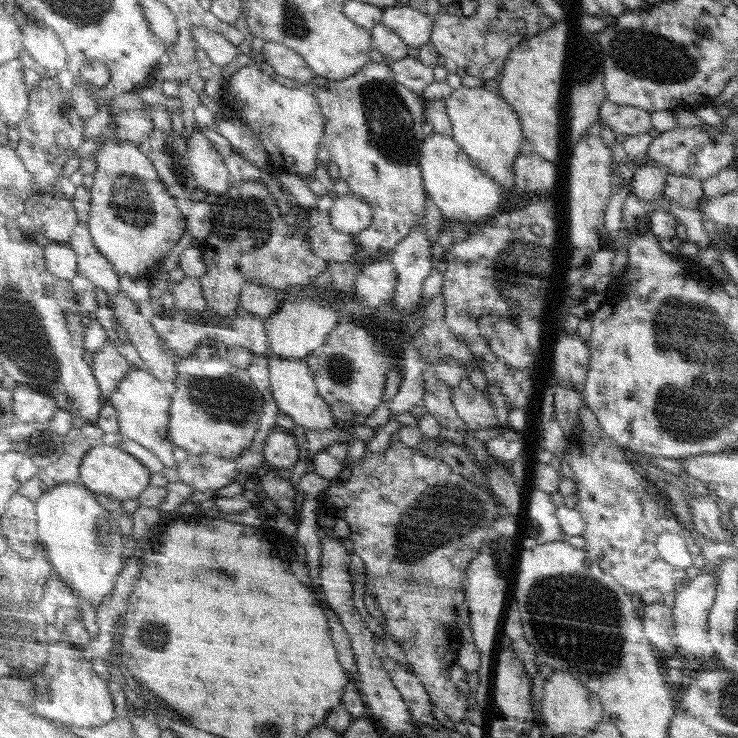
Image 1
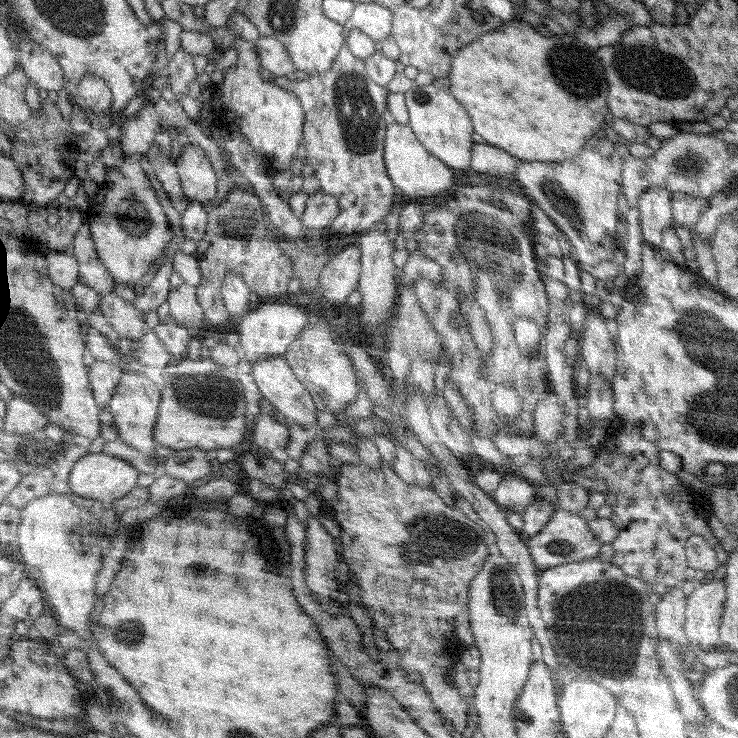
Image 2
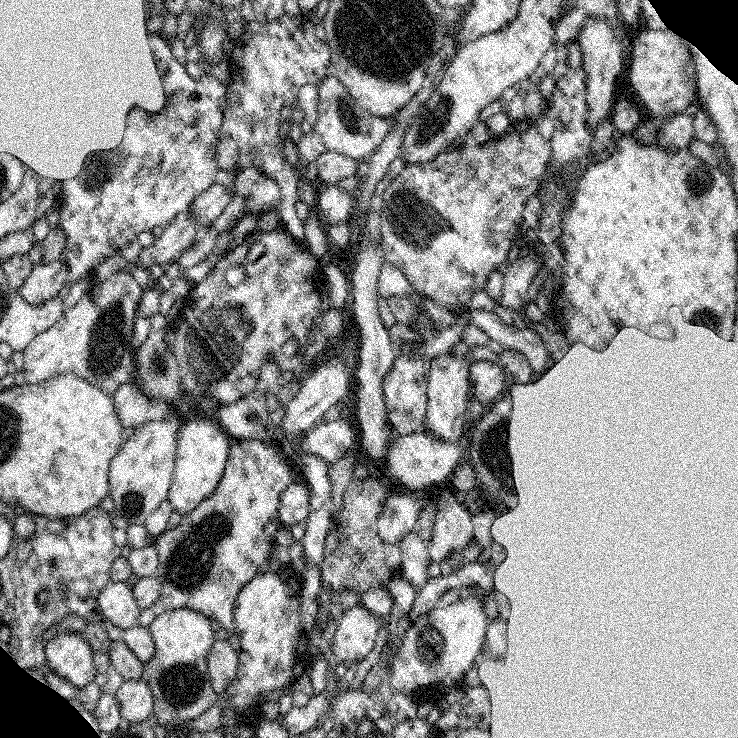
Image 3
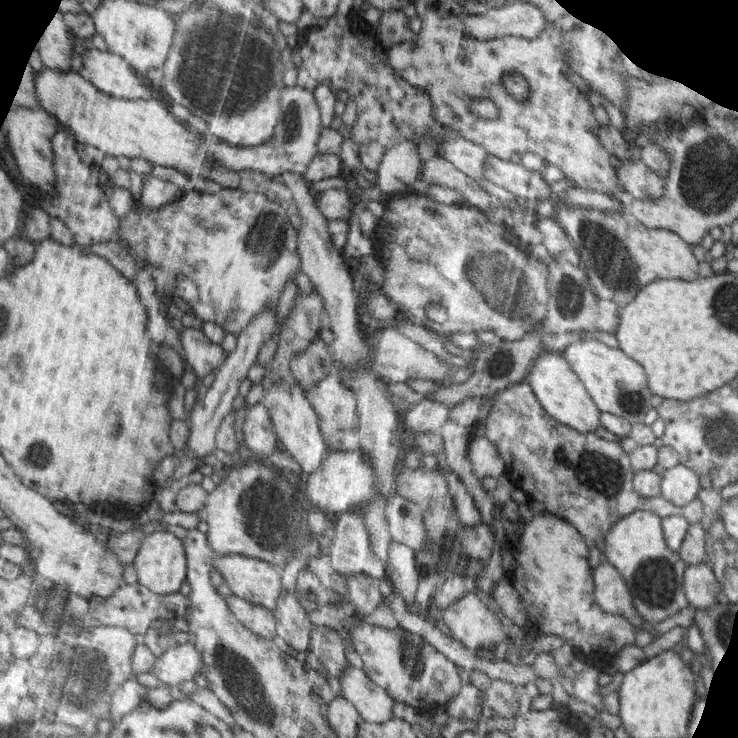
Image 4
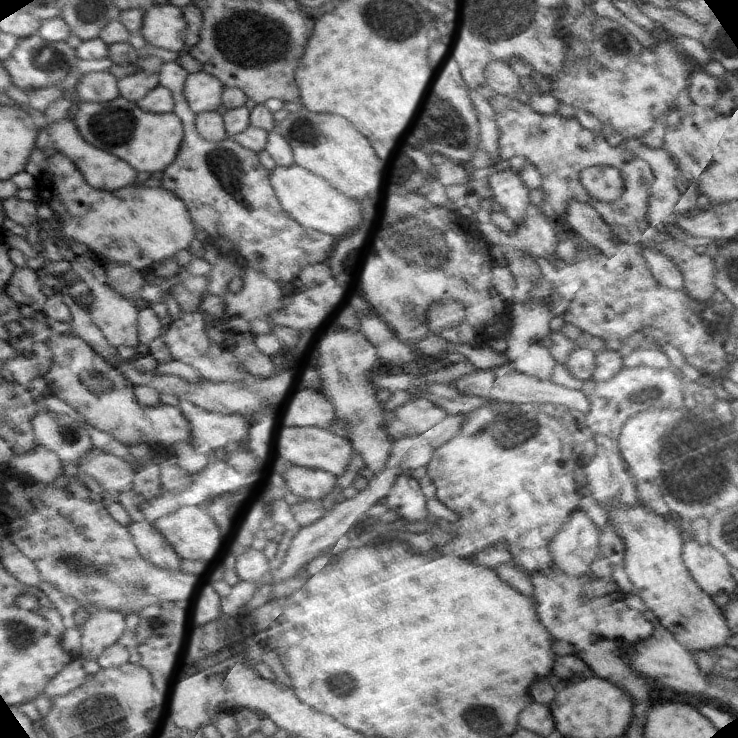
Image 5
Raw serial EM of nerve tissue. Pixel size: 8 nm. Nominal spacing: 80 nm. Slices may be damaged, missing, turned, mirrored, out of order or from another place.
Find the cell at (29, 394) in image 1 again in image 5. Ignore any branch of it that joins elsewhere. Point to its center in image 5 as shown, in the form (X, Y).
(104, 627)

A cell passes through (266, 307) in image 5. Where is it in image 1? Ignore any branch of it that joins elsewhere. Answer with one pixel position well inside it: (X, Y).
(351, 215)

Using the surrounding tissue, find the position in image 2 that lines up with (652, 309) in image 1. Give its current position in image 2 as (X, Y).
(669, 318)

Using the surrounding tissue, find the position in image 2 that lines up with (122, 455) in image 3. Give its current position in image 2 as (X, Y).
(464, 127)

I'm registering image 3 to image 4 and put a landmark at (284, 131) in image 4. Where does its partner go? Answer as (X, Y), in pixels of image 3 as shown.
(355, 111)

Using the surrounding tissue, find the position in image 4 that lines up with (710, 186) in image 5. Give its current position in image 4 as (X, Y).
(476, 1)

